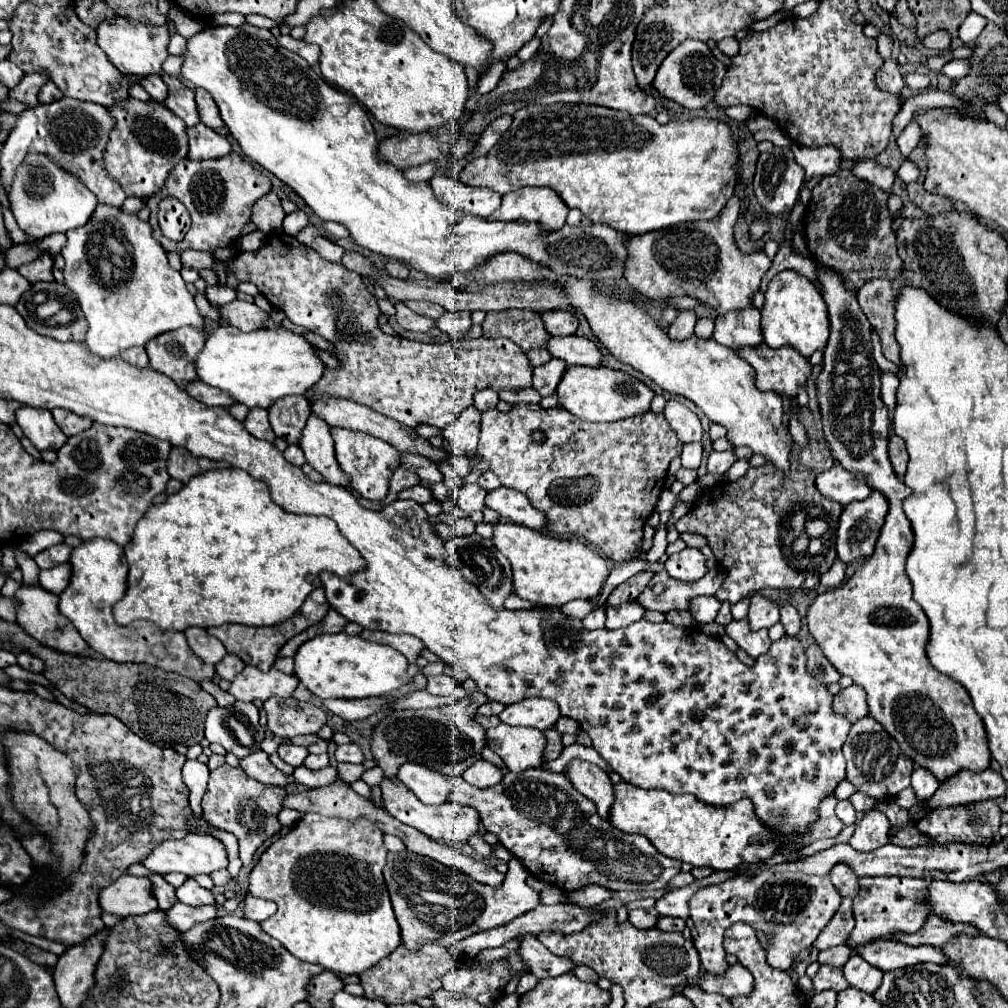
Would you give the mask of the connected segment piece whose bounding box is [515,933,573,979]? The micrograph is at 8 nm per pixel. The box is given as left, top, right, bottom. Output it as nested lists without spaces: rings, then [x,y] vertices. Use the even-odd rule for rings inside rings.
[[[527,933],[527,935],[519,935],[515,939],[519,943],[519,955],[529,965],[529,971],[537,979],[557,977],[557,975],[563,975],[563,973],[571,971],[573,963],[569,959],[553,955],[535,935]]]

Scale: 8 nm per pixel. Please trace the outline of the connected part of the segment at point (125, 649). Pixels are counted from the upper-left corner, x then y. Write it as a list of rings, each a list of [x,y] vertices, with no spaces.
[[[103,537],[81,541],[71,551],[69,563],[73,567],[73,573],[67,589],[61,593],[59,611],[67,619],[71,619],[75,629],[91,645],[93,651],[117,663],[149,663],[163,671],[175,671],[197,683],[201,683],[203,679],[211,679],[215,675],[215,667],[205,665],[189,649],[183,633],[159,631],[155,625],[147,621],[137,621],[127,627],[121,627],[113,621],[111,607],[125,595],[127,589],[127,561],[123,547]]]

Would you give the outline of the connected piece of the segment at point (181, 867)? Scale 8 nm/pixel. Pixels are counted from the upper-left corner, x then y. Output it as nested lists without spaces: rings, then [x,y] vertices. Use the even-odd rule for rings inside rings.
[[[189,833],[183,839],[167,839],[167,841],[161,841],[141,861],[141,865],[145,865],[149,871],[159,873],[159,875],[183,873],[187,877],[193,877],[193,875],[199,875],[199,873],[211,873],[211,871],[217,871],[221,867],[227,867],[227,853],[225,853],[225,845],[219,839],[215,839],[211,835]]]

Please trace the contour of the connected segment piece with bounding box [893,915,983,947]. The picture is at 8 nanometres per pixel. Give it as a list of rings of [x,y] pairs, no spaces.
[[[929,915],[927,921],[923,923],[923,927],[917,933],[893,935],[893,939],[903,941],[907,945],[935,945],[935,947],[943,947],[947,941],[951,941],[951,939],[955,939],[959,935],[977,937],[977,935],[983,935],[983,933],[979,933],[979,929],[971,929],[971,925],[955,925],[953,921],[941,919],[937,915]]]

